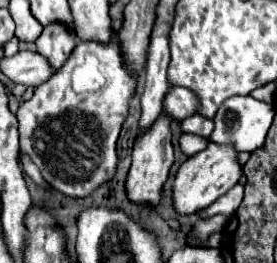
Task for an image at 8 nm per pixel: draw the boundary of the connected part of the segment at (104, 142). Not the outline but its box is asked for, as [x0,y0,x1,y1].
[17,28,139,198]

